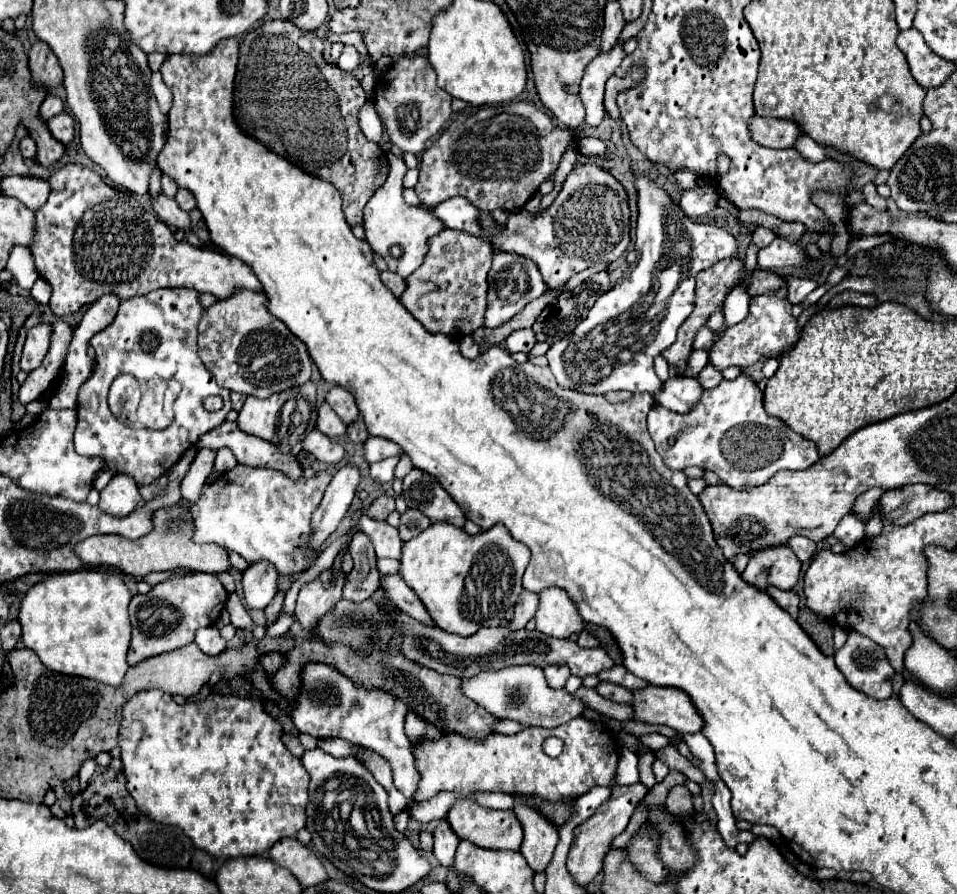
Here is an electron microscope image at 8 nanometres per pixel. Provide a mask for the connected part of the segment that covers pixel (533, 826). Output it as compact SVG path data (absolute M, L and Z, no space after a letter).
M515 805L513 811L517 813L525 829L521 855L535 873L543 873L553 857L553 851L559 841L559 833L547 819L543 819L543 815L539 815L535 809L527 805Z

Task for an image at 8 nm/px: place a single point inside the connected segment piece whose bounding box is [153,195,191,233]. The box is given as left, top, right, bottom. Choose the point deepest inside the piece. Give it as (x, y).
(168, 211)

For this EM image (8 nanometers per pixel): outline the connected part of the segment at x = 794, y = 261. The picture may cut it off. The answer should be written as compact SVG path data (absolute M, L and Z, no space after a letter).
M777 237L769 247L759 249L757 253L757 263L761 269L801 267L805 261L807 261L807 255L801 251L801 247L781 237Z

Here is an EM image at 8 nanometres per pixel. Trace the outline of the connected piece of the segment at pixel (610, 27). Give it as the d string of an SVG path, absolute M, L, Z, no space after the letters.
M609 1L605 7L605 27L603 27L603 35L601 35L601 53L609 53L613 49L623 27L625 27L625 19L619 9L619 3Z

